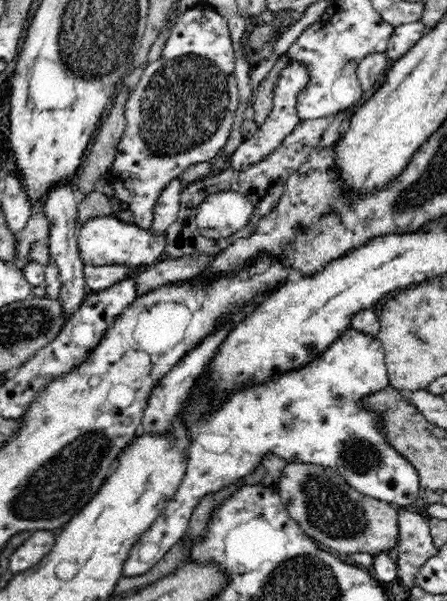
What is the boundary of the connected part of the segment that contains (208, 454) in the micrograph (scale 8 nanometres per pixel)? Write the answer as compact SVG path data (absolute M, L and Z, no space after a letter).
M350 327L307 366L277 374L277 378L263 384L245 386L221 404L216 404L210 394L202 396L202 392L199 392L195 398L191 398L193 402L189 404L183 420L189 429L185 477L161 515L134 544L123 564L121 576L139 576L156 568L159 559L184 538L189 529L189 520L199 502L227 486L242 483L243 479L258 470L265 454L274 454L287 463L300 462L333 469L349 483L349 487L360 494L397 508L412 508L418 498L422 497L419 474L407 458L389 445L381 427L379 413L366 409L362 403L362 398L389 384L381 341L377 336L363 334Z

